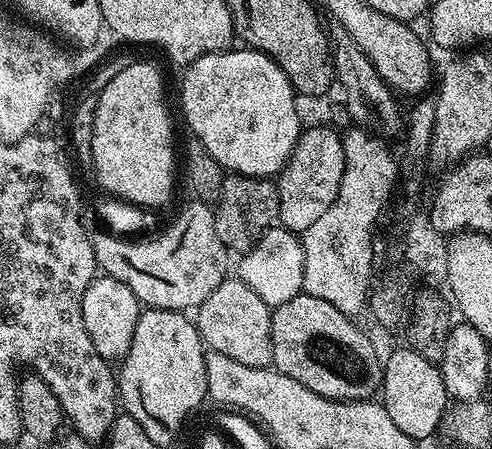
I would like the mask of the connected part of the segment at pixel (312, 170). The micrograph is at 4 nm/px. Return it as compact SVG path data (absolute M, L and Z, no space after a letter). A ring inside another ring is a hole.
M306 126L302 130L301 136L297 138L295 149L289 154L289 160L281 168L279 178L276 180L277 192L279 193L280 226L286 227L288 231L294 233L311 229L311 224L319 221L319 217L323 217L323 213L327 213L327 209L331 209L331 205L339 193L339 185L343 181L345 153L341 144L342 136L332 126L324 126Z

